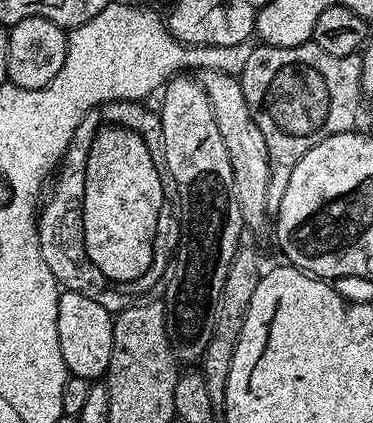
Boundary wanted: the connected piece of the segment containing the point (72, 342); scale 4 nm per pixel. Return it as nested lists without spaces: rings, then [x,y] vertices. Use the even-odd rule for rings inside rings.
[[[62,291],[57,297],[59,318],[59,350],[63,350],[63,362],[72,375],[97,382],[109,370],[113,345],[114,313],[107,311],[95,298],[87,298],[78,292]]]

